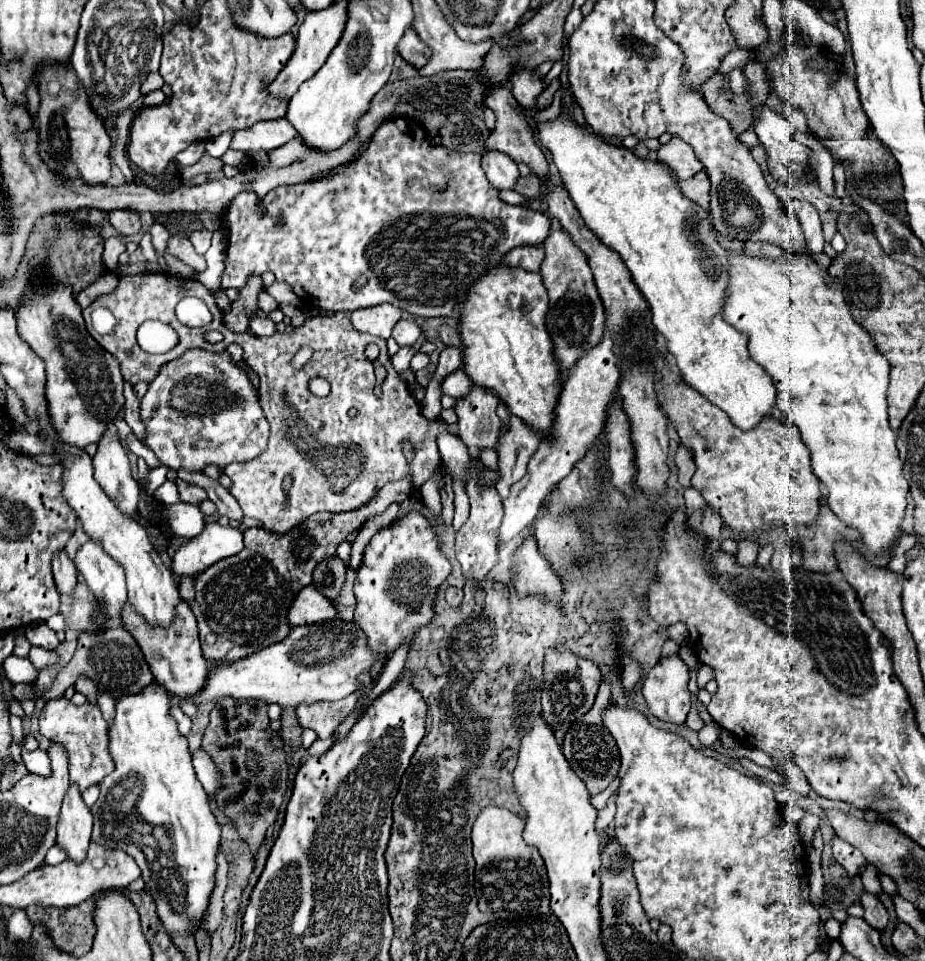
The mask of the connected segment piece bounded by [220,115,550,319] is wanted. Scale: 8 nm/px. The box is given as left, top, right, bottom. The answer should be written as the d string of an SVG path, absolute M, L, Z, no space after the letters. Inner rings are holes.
M392 117L388 121L384 121L378 131L374 133L368 149L354 159L352 163L344 163L336 169L332 169L332 173L328 173L322 179L316 181L306 181L306 183L298 183L298 185L280 185L276 189L272 189L266 197L264 197L264 209L266 215L260 217L256 211L258 205L258 195L254 191L242 191L238 193L222 211L222 227L226 231L226 259L224 259L224 271L220 277L220 285L222 289L242 289L248 279L252 275L262 275L266 271L272 271L276 281L284 281L292 287L292 291L306 303L312 303L324 311L358 311L358 309L366 309L366 307L376 307L380 303L390 303L414 317L450 317L452 311L466 301L470 285L474 285L482 275L486 275L494 265L500 263L500 259L514 247L522 247L522 245L532 245L532 247L540 247L548 235L550 235L550 217L542 211L534 211L530 207L518 207L518 205L508 205L498 197L498 189L490 187L484 169L482 169L482 155L478 153L462 153L458 149L448 149L442 145L432 145L426 139L426 131L414 123L410 117ZM364 275L366 283L360 289L354 289L356 279Z

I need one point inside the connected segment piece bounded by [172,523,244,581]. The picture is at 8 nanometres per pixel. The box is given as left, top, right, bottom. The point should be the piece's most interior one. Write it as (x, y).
(216, 542)

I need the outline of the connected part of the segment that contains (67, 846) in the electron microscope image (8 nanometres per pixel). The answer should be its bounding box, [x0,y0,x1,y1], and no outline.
[56,785,92,863]

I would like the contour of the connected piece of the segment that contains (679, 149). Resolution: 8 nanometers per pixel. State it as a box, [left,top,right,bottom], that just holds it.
[658,137,702,179]

